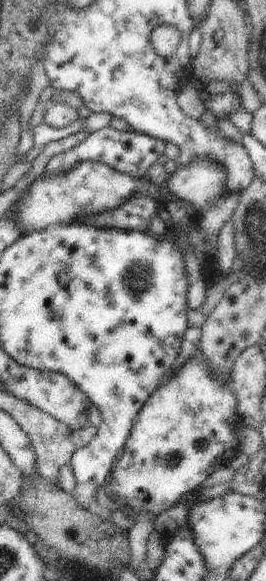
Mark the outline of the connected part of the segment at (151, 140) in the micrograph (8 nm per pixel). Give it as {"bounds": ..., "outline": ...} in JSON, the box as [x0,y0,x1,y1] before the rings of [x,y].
{"bounds":[46,126,166,178],"outline":[[[109,126],[90,134],[75,148],[54,156],[46,166],[46,174],[67,173],[74,169],[74,166],[81,165],[83,161],[99,161],[120,173],[137,178],[146,177],[150,168],[153,168],[153,164],[157,163],[157,159],[165,153],[165,147],[166,143],[161,139],[138,132],[119,132]]]}

